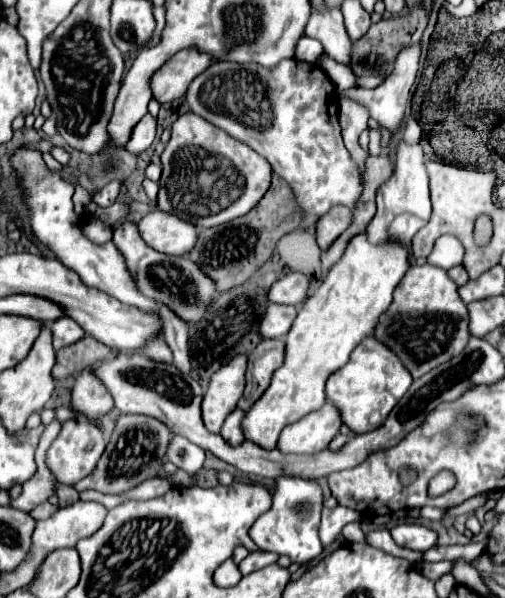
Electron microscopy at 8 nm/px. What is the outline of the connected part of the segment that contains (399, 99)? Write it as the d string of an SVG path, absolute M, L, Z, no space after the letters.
M419 44L405 48L405 50L397 56L395 70L393 70L393 74L391 74L383 84L379 84L379 86L373 88L373 90L367 90L367 88L349 88L349 90L343 90L343 92L339 94L339 98L347 98L347 100L353 100L353 102L365 106L365 108L369 110L369 116L371 116L373 120L381 122L381 126L387 128L391 134L397 134L399 128L403 126L403 120L405 120L405 110L407 110L407 106L409 106L411 86L413 86L413 82L415 82L417 68L419 68Z

